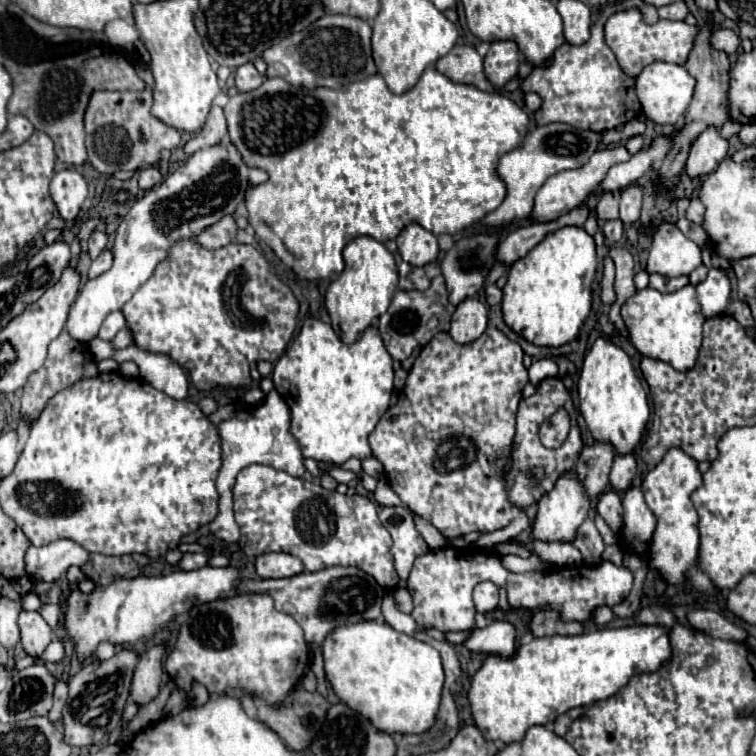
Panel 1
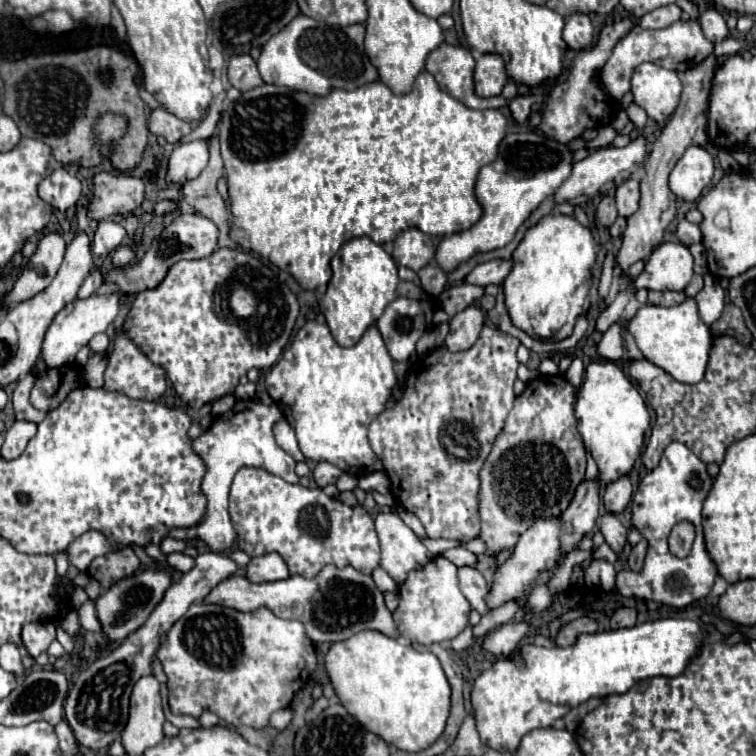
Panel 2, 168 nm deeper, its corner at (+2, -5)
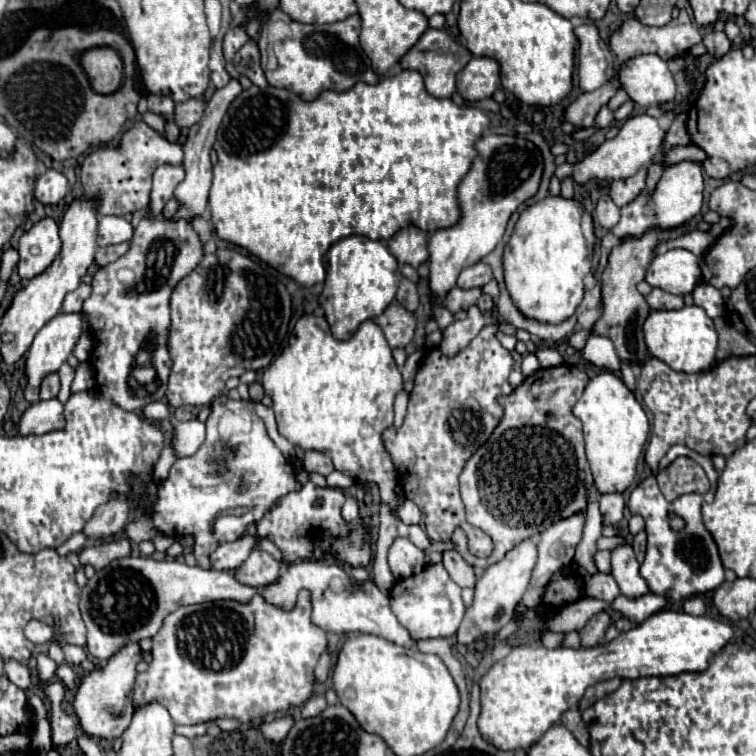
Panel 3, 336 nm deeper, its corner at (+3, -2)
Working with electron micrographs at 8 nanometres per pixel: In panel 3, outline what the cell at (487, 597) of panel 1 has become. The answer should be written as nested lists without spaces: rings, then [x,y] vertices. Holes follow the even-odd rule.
[[[445,550],[443,552],[443,566],[449,572],[451,580],[457,582],[461,588],[465,588],[465,586],[473,588],[475,586],[477,578],[475,578],[473,566],[469,566],[455,550]]]

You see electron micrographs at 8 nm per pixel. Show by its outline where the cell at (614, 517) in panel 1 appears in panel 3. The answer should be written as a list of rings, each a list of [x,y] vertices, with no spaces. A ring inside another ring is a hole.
[[[631,546],[615,548],[611,566],[613,566],[613,578],[617,580],[623,596],[633,600],[633,598],[641,598],[649,592],[647,582],[639,574],[639,562],[637,562]]]

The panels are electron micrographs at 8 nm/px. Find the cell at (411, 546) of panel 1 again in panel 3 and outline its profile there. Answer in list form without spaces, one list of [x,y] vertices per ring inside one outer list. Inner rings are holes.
[[[397,538],[389,548],[389,568],[395,574],[395,580],[405,580],[418,574],[425,567],[423,550],[419,550],[407,538]]]

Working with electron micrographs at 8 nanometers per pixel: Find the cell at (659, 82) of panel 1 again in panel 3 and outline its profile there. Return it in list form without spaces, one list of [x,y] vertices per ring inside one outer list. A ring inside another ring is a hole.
[[[641,54],[629,58],[619,68],[621,88],[641,108],[663,104],[675,98],[675,80],[667,62],[657,54]]]

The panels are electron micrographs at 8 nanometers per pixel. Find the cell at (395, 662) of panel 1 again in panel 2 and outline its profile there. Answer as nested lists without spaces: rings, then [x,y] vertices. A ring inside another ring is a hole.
[[[362,631],[346,641],[332,643],[326,653],[326,673],[348,713],[352,713],[352,717],[356,717],[370,733],[376,733],[390,745],[404,751],[422,751],[442,735],[450,711],[450,685],[446,683],[446,675],[434,653],[412,647],[408,653],[404,645],[380,631]]]

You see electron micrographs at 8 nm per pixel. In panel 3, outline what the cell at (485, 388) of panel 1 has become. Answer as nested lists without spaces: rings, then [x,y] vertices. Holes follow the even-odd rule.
[[[505,322],[487,324],[455,358],[431,350],[419,366],[403,426],[397,430],[391,426],[383,432],[383,442],[399,472],[399,486],[425,512],[425,530],[433,542],[447,542],[457,526],[465,528],[467,524],[457,478],[467,458],[503,418],[503,406],[497,398],[513,392],[509,374],[515,360],[495,338],[495,332],[509,330],[511,326]]]

